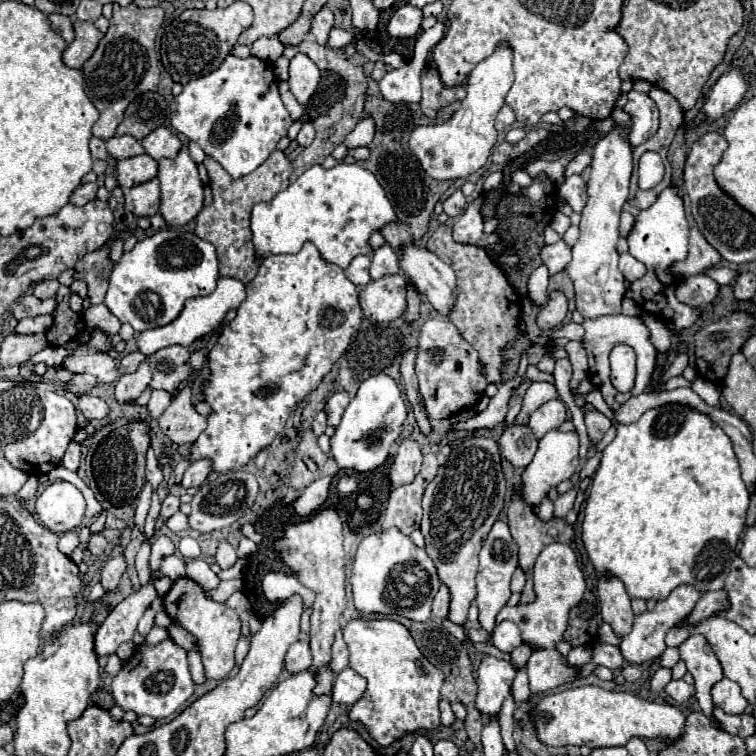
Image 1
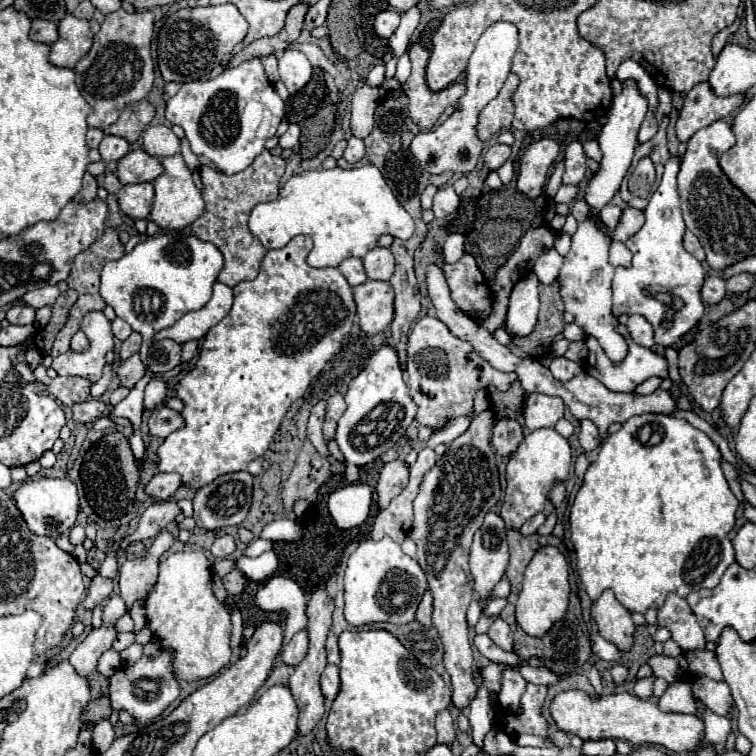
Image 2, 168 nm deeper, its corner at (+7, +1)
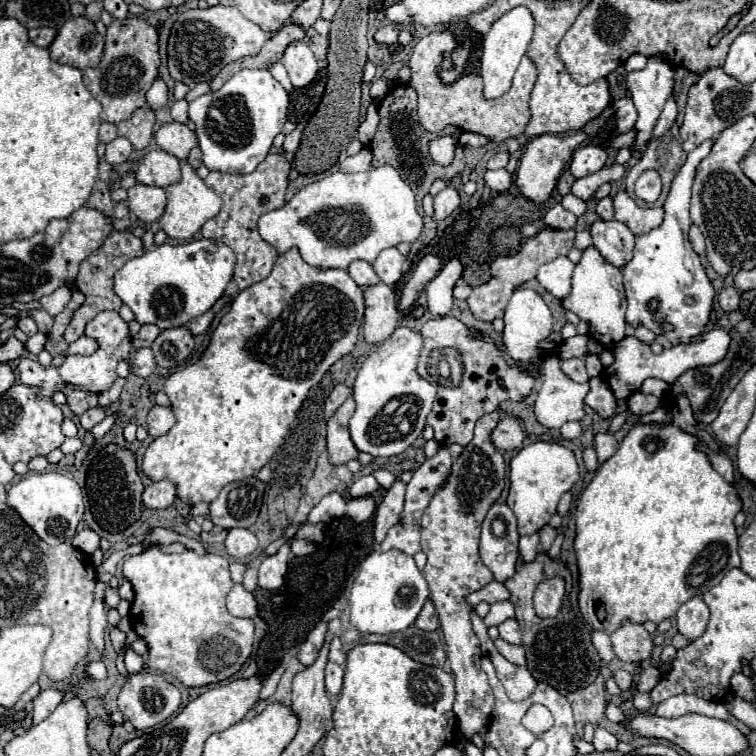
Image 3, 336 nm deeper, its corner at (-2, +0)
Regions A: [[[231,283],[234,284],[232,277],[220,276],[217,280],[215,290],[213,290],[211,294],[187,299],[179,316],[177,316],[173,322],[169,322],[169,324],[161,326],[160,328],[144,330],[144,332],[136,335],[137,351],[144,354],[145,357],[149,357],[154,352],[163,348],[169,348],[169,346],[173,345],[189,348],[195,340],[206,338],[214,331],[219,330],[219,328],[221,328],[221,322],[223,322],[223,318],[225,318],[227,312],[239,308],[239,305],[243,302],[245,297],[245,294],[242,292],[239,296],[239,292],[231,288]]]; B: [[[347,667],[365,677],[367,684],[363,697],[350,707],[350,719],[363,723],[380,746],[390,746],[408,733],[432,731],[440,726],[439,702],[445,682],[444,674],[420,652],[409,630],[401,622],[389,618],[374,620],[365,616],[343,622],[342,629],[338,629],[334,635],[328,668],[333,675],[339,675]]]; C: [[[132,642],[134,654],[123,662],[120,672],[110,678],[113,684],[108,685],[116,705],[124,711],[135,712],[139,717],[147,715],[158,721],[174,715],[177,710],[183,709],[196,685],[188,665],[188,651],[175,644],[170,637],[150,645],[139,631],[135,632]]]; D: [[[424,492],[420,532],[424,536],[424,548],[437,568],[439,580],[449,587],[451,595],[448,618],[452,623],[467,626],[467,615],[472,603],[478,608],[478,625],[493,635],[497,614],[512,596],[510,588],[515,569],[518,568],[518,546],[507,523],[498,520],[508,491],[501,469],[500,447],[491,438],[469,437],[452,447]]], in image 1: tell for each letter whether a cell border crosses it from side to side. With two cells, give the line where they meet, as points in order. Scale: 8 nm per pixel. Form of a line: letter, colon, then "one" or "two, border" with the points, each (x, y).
A: one
B: two, border (342, 629), (343, 641), (348, 652), (350, 666)
C: one
D: two, border (497, 518), (482, 542), (477, 555), (478, 566), (475, 577), (474, 602)

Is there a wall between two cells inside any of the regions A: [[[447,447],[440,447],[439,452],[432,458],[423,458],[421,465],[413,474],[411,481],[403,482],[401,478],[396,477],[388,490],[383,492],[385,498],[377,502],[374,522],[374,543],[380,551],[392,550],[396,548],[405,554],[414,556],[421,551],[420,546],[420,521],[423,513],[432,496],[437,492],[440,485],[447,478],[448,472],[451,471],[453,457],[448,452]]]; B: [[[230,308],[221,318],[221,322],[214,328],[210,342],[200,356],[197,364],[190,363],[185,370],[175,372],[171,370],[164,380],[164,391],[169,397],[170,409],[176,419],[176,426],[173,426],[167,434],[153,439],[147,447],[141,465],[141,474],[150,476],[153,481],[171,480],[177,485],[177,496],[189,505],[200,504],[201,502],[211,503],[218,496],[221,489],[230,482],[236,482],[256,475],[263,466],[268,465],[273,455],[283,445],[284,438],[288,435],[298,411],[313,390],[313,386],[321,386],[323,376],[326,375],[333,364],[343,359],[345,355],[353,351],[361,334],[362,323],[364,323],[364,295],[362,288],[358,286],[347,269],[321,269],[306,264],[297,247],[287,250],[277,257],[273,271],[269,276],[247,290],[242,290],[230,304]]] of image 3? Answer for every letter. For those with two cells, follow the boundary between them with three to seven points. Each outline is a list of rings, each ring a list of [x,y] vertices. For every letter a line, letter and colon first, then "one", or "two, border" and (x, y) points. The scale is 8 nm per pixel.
A: two, border (407, 484), (403, 507), (398, 521), (386, 532), (377, 546)
B: one

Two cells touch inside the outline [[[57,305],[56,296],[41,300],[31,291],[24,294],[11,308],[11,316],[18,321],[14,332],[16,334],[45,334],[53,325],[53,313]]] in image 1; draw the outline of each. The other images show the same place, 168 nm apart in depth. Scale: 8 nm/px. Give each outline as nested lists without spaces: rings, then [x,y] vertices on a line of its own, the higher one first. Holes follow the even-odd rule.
[[[28,292],[23,295],[11,308],[12,317],[17,321],[27,317],[40,316],[44,314],[53,314],[56,311],[58,300],[56,296],[41,300],[36,298],[33,293]]]
[[[53,314],[27,317],[18,321],[14,332],[16,334],[45,334],[53,325],[53,321]]]

